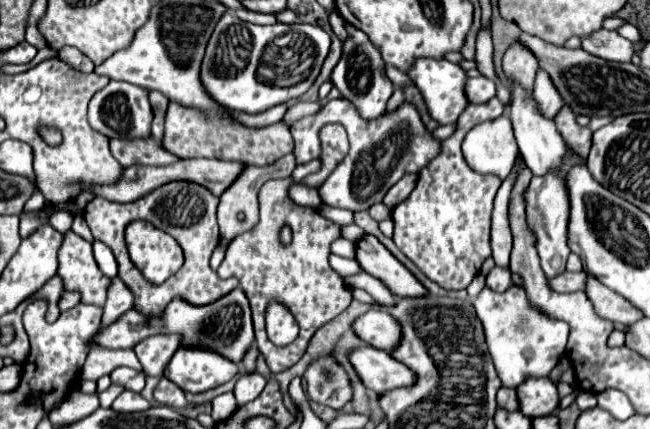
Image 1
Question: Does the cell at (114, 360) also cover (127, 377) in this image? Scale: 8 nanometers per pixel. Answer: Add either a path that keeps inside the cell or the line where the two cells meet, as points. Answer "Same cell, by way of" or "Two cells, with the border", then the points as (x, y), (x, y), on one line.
Two cells, with the border (109, 375), (115, 368), (120, 368), (121, 366), (133, 368), (140, 372), (143, 371)

